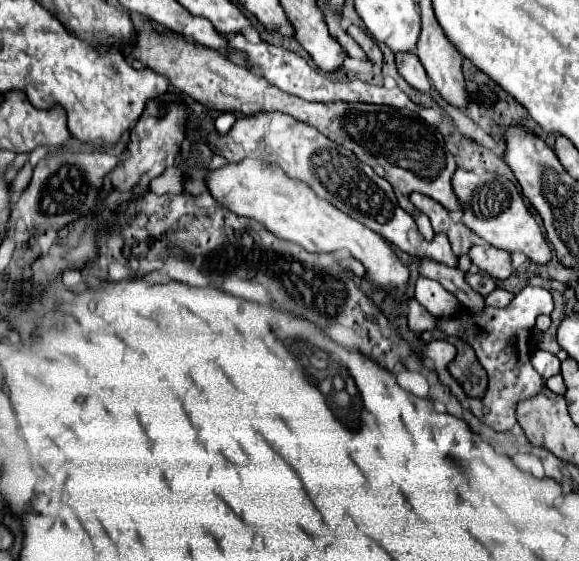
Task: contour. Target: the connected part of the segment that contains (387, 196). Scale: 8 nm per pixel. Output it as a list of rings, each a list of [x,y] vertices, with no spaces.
[[[255,113],[249,117],[239,117],[225,135],[211,131],[207,141],[215,155],[221,155],[231,163],[237,163],[245,157],[259,157],[261,161],[279,165],[289,177],[307,183],[321,199],[355,217],[389,243],[397,245],[401,251],[417,257],[431,257],[433,261],[439,261],[447,267],[457,267],[457,257],[451,253],[447,237],[435,235],[433,241],[425,241],[417,231],[413,217],[397,205],[393,187],[369,165],[359,161],[355,153],[327,139],[311,125],[299,123],[285,113]]]

